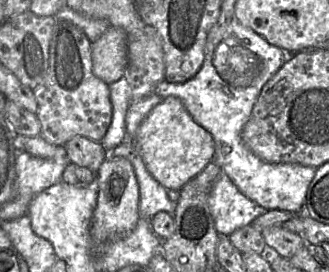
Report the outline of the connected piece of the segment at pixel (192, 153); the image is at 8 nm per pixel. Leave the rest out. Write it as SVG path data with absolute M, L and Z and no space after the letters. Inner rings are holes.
M166 97L146 116L132 140L146 169L167 190L180 190L214 159L211 134L195 122L182 100Z

